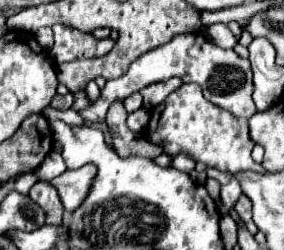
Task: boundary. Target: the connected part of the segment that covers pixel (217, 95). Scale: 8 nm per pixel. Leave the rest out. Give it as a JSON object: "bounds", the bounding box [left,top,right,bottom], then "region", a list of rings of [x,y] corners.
{"bounds":[80,33,256,123],"region":[[[202,33],[194,35],[176,35],[170,43],[164,43],[162,47],[156,47],[154,51],[148,51],[146,55],[138,57],[126,75],[118,79],[110,79],[106,87],[102,89],[102,97],[94,101],[88,109],[80,111],[82,119],[92,121],[92,123],[102,123],[106,119],[106,111],[110,103],[124,101],[128,95],[140,91],[142,87],[158,81],[166,81],[170,77],[180,77],[184,83],[198,83],[204,91],[204,97],[224,109],[228,109],[234,117],[244,117],[248,119],[250,115],[256,113],[252,93],[254,93],[254,83],[252,83],[252,67],[248,59],[242,59],[234,49],[222,49],[214,45],[212,41],[204,39]]]}

